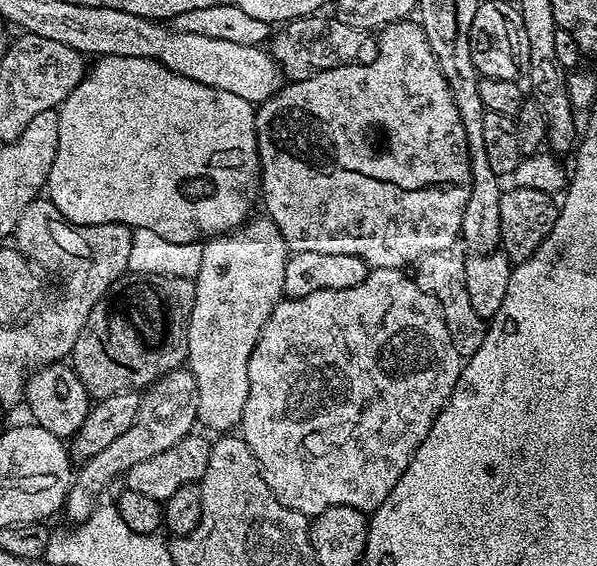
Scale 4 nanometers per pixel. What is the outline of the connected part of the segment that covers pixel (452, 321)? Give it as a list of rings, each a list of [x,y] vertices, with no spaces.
[[[452,246],[445,250],[433,250],[433,254],[425,254],[414,265],[413,278],[437,302],[443,311],[445,326],[449,326],[449,338],[453,338],[453,346],[457,346],[460,356],[466,358],[477,354],[481,342],[485,342],[488,321],[482,320],[473,310],[469,302],[469,290],[465,290],[465,262],[468,253],[462,247]]]

